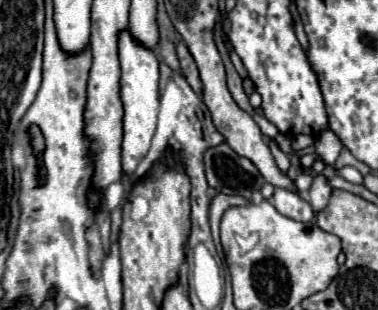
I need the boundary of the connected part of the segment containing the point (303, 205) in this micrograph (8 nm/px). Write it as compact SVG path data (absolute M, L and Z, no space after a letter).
M276 189L272 203L282 215L286 215L294 221L312 221L314 219L314 211L312 211L310 203L306 199L302 199L296 191Z

